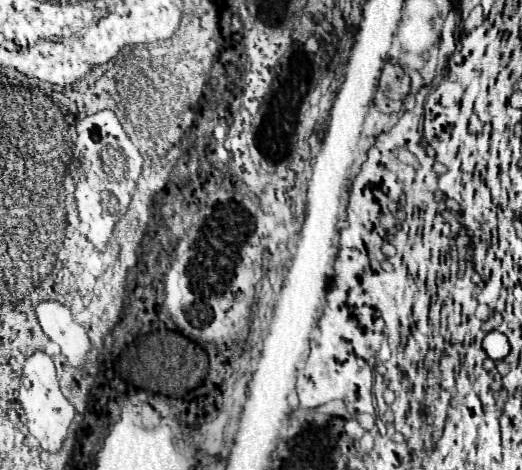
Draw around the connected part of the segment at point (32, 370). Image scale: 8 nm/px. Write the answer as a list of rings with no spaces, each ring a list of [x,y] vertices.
[[[38,351],[32,357],[28,357],[28,361],[24,365],[24,373],[22,373],[22,385],[20,385],[18,401],[24,409],[26,419],[28,419],[28,431],[40,443],[40,447],[44,451],[50,451],[50,453],[60,451],[60,447],[66,439],[66,431],[74,419],[74,407],[62,395],[58,379],[56,379],[54,363],[46,353]]]

